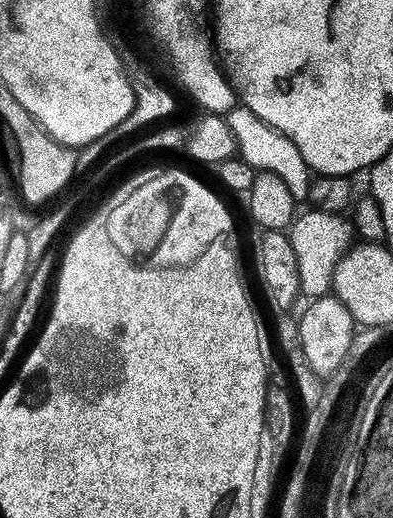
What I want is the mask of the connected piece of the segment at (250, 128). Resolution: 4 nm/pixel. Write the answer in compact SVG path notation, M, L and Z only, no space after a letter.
M235 105L230 111L224 112L223 118L233 134L235 151L240 159L247 161L254 172L275 173L275 177L279 177L279 181L287 185L293 200L308 200L315 175L309 170L307 161L303 161L303 153L295 149L295 141L291 141L291 137L279 133L271 125L267 125L267 121L255 117L255 113L251 113L251 109L244 105Z

